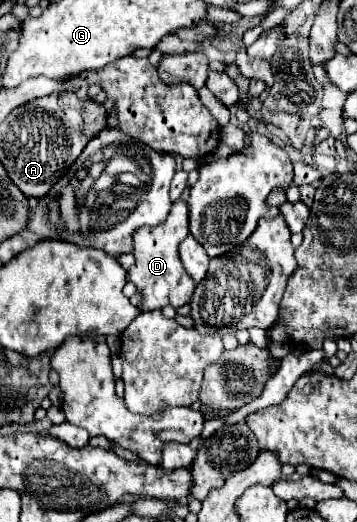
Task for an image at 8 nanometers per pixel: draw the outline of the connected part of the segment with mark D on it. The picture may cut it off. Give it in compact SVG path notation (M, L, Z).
M180 199L172 205L172 211L162 225L142 227L132 235L134 237L132 255L134 255L136 263L130 267L126 279L132 281L142 295L140 305L138 305L140 311L154 311L154 309L162 309L166 305L182 307L190 301L196 285L192 283L192 277L184 271L184 265L180 263L180 255L178 255L178 245L188 233L190 233L188 231L188 207Z

